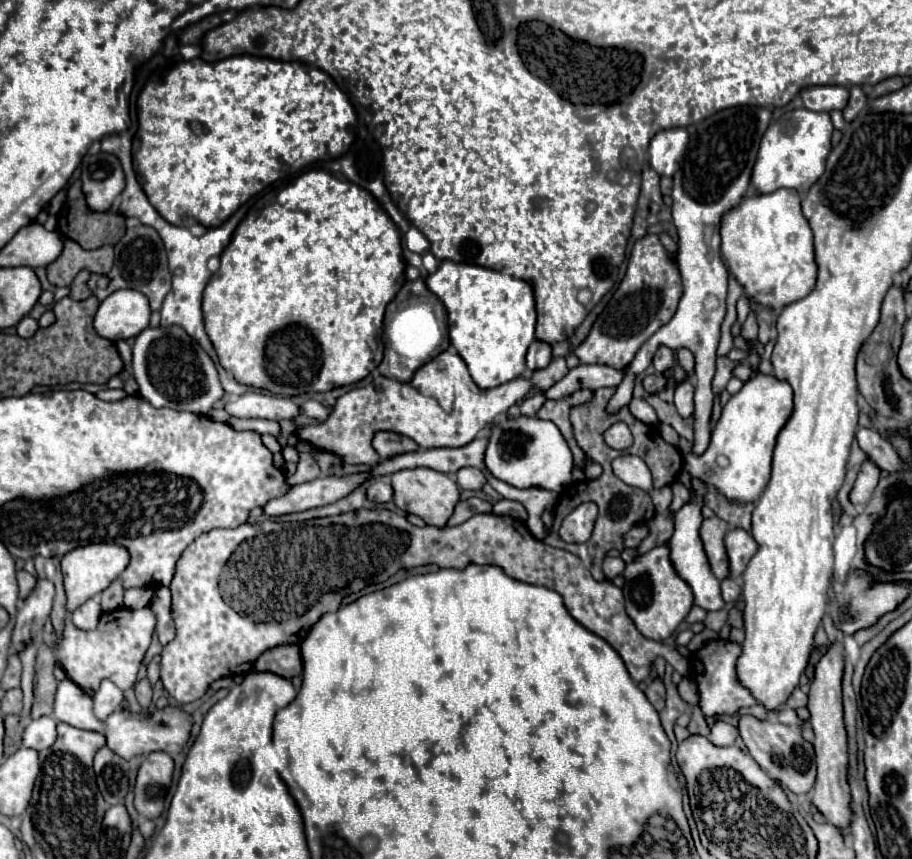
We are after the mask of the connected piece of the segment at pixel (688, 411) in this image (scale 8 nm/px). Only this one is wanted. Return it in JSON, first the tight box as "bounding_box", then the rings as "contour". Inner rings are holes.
{"bounding_box":[675,381,695,417],"contour":[[[683,381],[677,385],[675,407],[677,407],[679,415],[685,415],[685,417],[693,415],[693,393],[695,393],[695,387],[691,381]]]}

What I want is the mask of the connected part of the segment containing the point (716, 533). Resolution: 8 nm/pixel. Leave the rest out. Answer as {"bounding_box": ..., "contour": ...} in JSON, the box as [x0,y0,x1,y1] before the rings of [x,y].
{"bounding_box":[701,517,729,579],"contour":[[[709,517],[703,519],[701,525],[701,541],[705,545],[705,553],[711,565],[711,571],[717,579],[729,577],[729,559],[725,553],[723,537],[727,533],[727,523],[719,517]]]}

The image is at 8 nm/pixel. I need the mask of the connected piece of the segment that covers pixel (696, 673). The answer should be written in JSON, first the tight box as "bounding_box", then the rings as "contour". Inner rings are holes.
{"bounding_box":[691,641,755,717],"contour":[[[709,641],[703,649],[699,649],[693,657],[691,657],[691,667],[693,667],[693,677],[699,685],[701,691],[701,711],[707,717],[715,717],[715,715],[731,715],[737,713],[741,709],[747,709],[751,705],[755,705],[755,697],[749,693],[749,689],[745,689],[739,681],[737,681],[737,657],[741,655],[741,647],[733,641]]]}

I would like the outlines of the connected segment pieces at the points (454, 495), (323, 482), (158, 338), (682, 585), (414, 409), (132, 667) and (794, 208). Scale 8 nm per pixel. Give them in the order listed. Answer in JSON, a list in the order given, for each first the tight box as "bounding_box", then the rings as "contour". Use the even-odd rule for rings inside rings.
[{"bounding_box":[391,469,459,527],"contour":[[[401,469],[391,475],[391,485],[393,485],[393,503],[413,515],[419,515],[427,525],[435,527],[445,527],[447,519],[451,517],[457,501],[459,501],[459,487],[457,483],[435,469]]]},{"bounding_box":[263,473,369,517],"contour":[[[357,473],[357,475],[349,475],[349,477],[317,477],[313,481],[295,485],[285,495],[271,499],[263,507],[263,515],[279,517],[285,513],[297,513],[297,511],[307,511],[313,507],[329,505],[329,503],[349,495],[367,477],[369,475],[365,475],[365,473]]]},{"bounding_box":[133,325,223,415],"contour":[[[179,325],[155,329],[147,327],[135,337],[133,377],[139,385],[139,395],[145,397],[153,407],[207,415],[213,405],[223,399],[223,387],[211,357]]]},{"bounding_box":[623,545,693,641],"contour":[[[667,545],[655,547],[649,553],[641,555],[639,559],[635,559],[625,567],[623,575],[625,575],[623,595],[627,615],[633,619],[641,635],[653,641],[665,641],[667,637],[671,637],[693,607],[693,593],[691,587],[675,573],[669,559],[669,547]]]},{"bounding_box":[297,346,567,465],"contour":[[[450,346],[439,357],[419,367],[409,383],[379,377],[377,383],[351,389],[335,401],[327,421],[319,425],[297,425],[297,437],[311,443],[315,449],[337,455],[345,465],[369,465],[369,443],[371,435],[377,431],[393,431],[411,437],[423,449],[463,447],[471,443],[499,413],[505,413],[511,405],[521,401],[531,387],[547,391],[565,375],[567,365],[565,359],[559,357],[553,359],[549,367],[533,371],[531,379],[519,377],[483,391],[473,383],[467,365],[457,355],[456,349]]]},{"bounding_box":[49,607,155,691],"contour":[[[151,607],[143,609],[119,609],[113,613],[101,615],[101,621],[95,631],[81,631],[73,627],[67,619],[61,643],[55,643],[55,635],[51,637],[49,645],[55,649],[61,667],[65,669],[67,677],[75,681],[85,691],[95,691],[103,679],[111,679],[119,689],[129,689],[137,681],[139,665],[147,653],[151,643],[151,635],[155,629],[155,613]]]},{"bounding_box":[721,189,817,311],"contour":[[[777,189],[767,195],[747,195],[743,201],[725,211],[721,217],[721,253],[729,271],[743,285],[745,293],[757,303],[781,311],[785,305],[805,297],[815,287],[817,265],[813,257],[813,233],[801,213],[801,197],[795,189]]]}]

